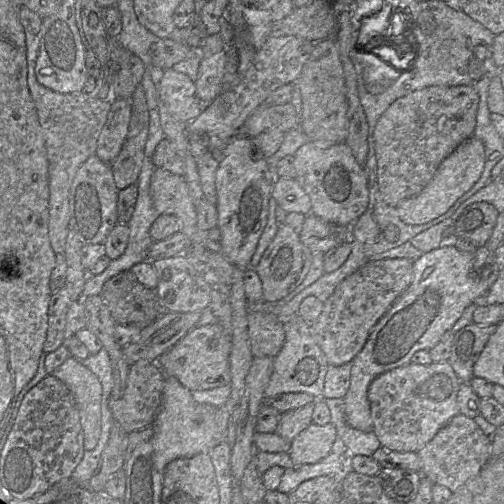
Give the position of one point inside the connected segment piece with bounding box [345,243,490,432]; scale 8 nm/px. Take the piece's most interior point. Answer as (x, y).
(445, 283)

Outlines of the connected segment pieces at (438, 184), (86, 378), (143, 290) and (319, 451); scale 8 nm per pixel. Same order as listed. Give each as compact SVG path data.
M476 136L462 142L441 162L433 178L422 191L397 205L398 217L406 224L420 225L446 213L478 181L484 169L485 159L484 144Z
M72 356L57 367L52 375L71 391L79 411L84 450L92 451L101 434L102 385L98 377Z
M131 270L108 280L101 296L119 325L147 325L166 312L157 291L140 283Z
M313 424L304 433L293 440L291 451L297 453L299 464L321 463L330 455L338 438L336 424Z

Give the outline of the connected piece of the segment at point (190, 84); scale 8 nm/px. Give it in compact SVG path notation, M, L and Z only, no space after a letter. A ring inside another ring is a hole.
M173 67L165 70L160 84L160 98L180 121L187 123L194 120L205 109L197 95L195 81Z

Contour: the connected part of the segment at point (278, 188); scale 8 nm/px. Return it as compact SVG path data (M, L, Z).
M276 178L273 187L273 197L282 208L289 212L311 214L312 206L307 193L297 178Z

